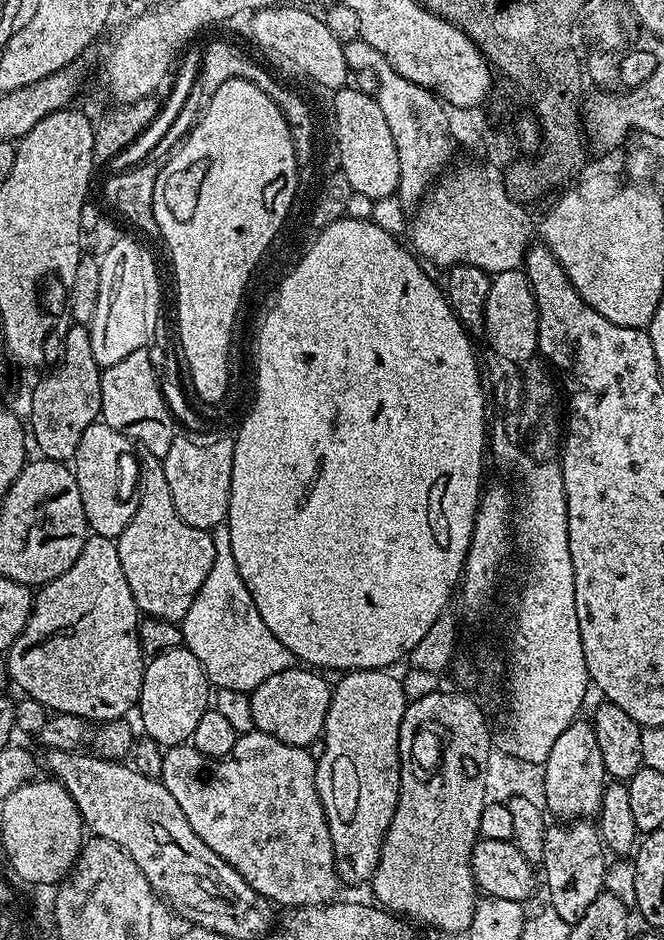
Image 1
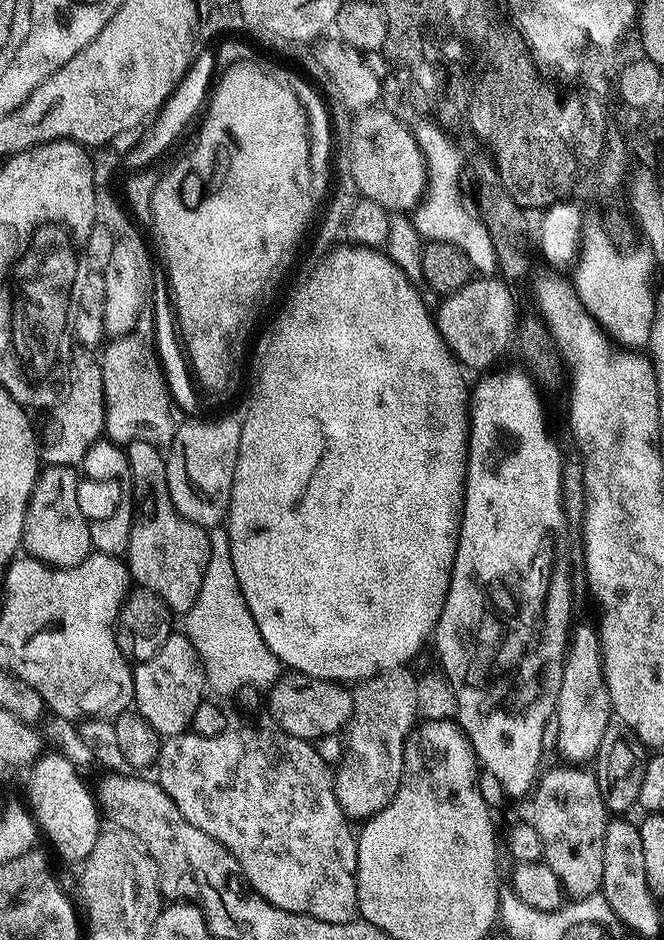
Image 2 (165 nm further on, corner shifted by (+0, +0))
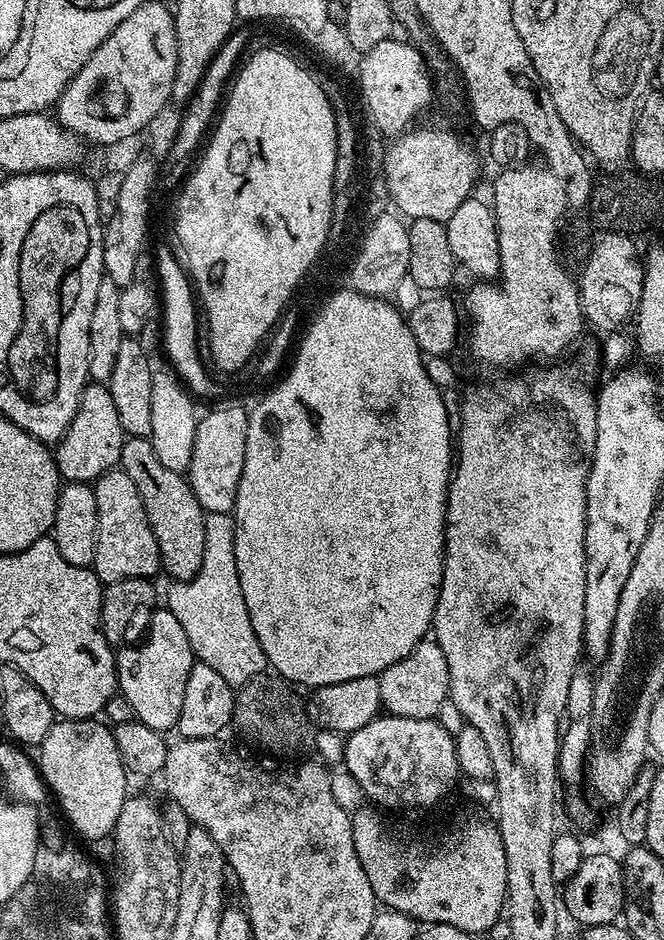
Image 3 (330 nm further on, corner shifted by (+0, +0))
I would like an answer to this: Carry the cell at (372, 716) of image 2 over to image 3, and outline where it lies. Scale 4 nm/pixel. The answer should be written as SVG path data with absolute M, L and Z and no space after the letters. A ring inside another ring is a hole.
M425 638L406 658L394 662L385 672L380 673L380 702L383 711L389 716L405 716L406 718L426 718L427 720L439 717L440 707L446 704L448 694L448 671L446 670L446 654L442 654L442 646L436 644L435 639Z

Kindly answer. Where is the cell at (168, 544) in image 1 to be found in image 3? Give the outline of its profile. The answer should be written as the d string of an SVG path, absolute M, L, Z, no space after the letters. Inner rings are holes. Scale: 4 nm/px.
M142 436L125 439L118 467L130 474L134 486L138 486L150 530L154 530L154 538L158 538L161 569L165 573L168 571L173 581L194 578L202 566L202 550L206 546L206 513L198 498L194 498L194 490L187 479L181 473L162 466L150 440Z

